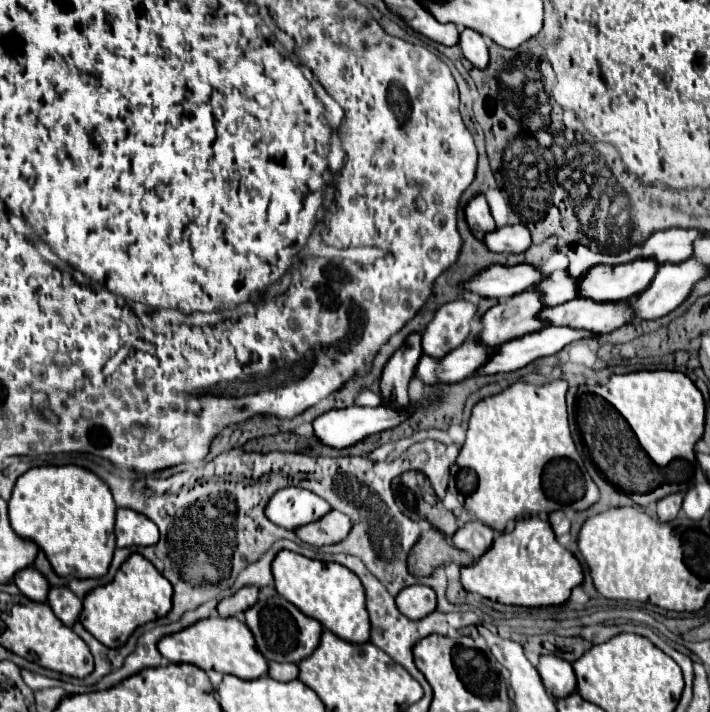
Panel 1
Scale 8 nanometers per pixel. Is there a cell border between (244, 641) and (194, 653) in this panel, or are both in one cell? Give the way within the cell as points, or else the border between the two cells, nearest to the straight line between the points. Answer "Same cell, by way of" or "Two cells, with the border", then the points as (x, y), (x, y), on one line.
Same cell, by way of (238, 654)

